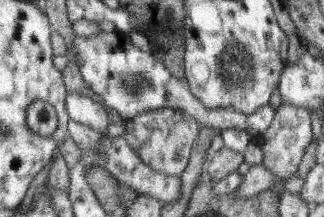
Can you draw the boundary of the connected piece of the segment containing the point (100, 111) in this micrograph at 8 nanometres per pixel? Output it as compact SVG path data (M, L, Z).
M72 92L68 95L66 105L68 106L70 120L91 127L99 134L107 133L107 129L111 125L111 117L101 103Z

